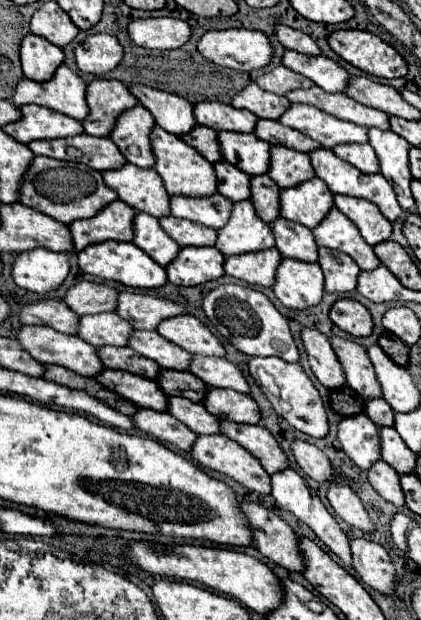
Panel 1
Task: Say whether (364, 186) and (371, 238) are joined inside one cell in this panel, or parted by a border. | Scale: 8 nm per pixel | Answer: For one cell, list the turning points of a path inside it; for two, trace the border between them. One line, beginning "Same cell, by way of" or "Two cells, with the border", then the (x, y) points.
Two cells, with the border (334, 194), (371, 201), (374, 205), (378, 206), (383, 216), (391, 222)

